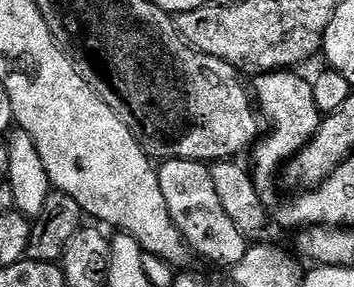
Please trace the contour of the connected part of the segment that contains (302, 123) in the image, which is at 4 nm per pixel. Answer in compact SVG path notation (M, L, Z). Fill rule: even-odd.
M277 70L274 72L266 72L260 75L257 75L255 77L256 80L256 88L254 84L254 100L255 103L258 105L258 111L263 117L263 119L266 121L267 127L268 124L272 129L269 130L268 132L268 137L267 132L266 135L263 138L257 139L254 147L251 149L250 152L250 157L252 156L252 164L250 163L250 171L252 173L252 181L256 184L256 189L260 192L261 196L268 198L271 197L270 194L272 191L275 190L276 188L276 180L278 184L278 177L281 175L282 169L287 165L288 161L293 160L293 158L296 157L297 154L299 154L304 147L307 146L307 144L312 140L312 136L314 135L315 132L317 132L318 129L320 129L320 121L322 119L322 113L318 110L318 106L314 102L314 94L312 93L312 85L309 83L309 81L306 79L305 81L303 80L302 77L300 76L295 76L297 73L292 70Z

